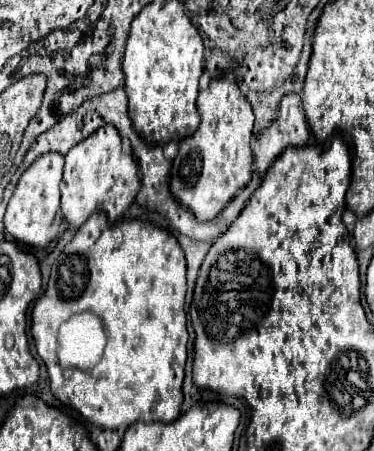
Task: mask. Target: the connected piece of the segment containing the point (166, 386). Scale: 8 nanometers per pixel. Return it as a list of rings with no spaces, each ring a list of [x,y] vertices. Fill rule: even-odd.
[[[94,213],[72,237],[72,241],[62,249],[60,257],[54,261],[52,265],[52,273],[50,273],[50,281],[48,287],[44,291],[44,295],[36,301],[34,309],[32,309],[32,327],[30,333],[34,337],[36,343],[36,351],[42,357],[42,361],[46,363],[48,375],[50,375],[50,389],[52,393],[68,407],[80,411],[90,423],[100,425],[104,429],[126,429],[128,425],[136,423],[136,421],[174,421],[180,415],[180,405],[182,405],[182,381],[184,381],[184,365],[186,365],[186,343],[188,343],[188,331],[186,331],[186,311],[184,311],[184,297],[186,297],[186,259],[184,259],[184,251],[180,247],[180,243],[174,239],[174,235],[170,235],[166,229],[150,223],[150,221],[140,221],[140,219],[128,219],[128,221],[116,221],[110,223],[104,213]],[[84,311],[92,311],[94,315],[100,317],[104,331],[106,331],[106,347],[102,353],[102,359],[88,371],[82,369],[72,369],[72,367],[62,367],[56,353],[58,353],[58,329],[60,325],[70,319],[76,313],[84,313]]]

